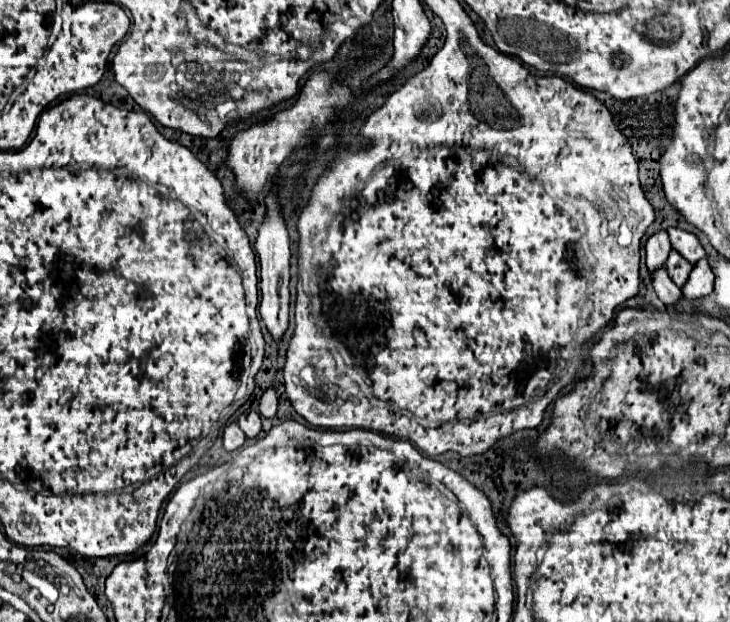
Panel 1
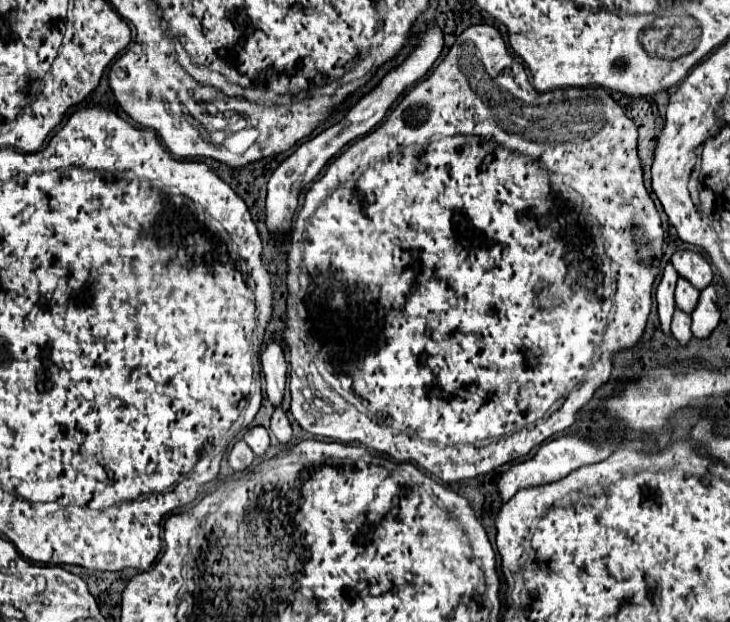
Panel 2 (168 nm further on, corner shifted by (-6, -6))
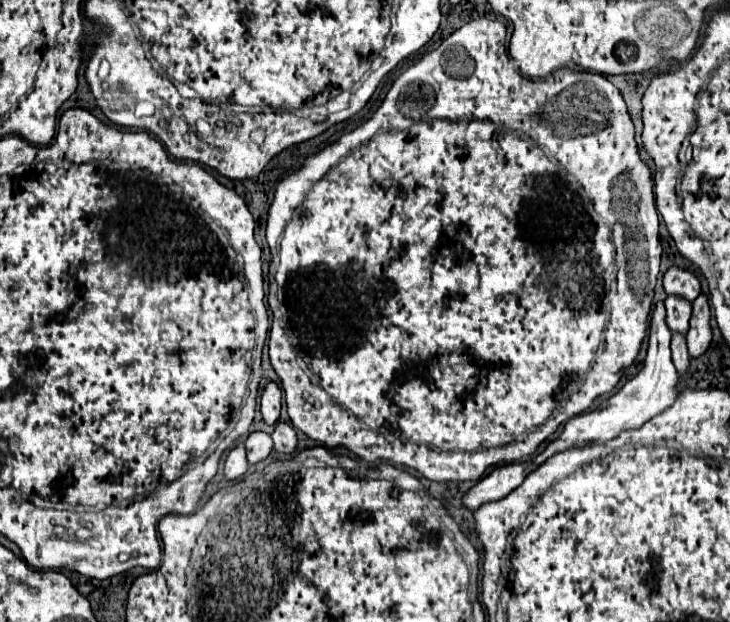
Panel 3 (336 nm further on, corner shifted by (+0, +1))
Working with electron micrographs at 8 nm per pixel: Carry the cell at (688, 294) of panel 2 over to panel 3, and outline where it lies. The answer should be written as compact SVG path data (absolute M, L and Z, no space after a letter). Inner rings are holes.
M668 296L664 300L664 308L666 308L666 324L668 324L668 328L672 332L686 334L688 332L688 320L692 316L692 304L684 302L682 298Z

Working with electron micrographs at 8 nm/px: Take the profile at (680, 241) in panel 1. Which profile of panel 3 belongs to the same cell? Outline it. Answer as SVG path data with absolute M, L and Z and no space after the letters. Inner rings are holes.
M672 266L666 274L664 274L664 290L668 296L678 296L684 298L688 302L696 300L696 296L700 296L700 282L698 278L684 268L676 268Z

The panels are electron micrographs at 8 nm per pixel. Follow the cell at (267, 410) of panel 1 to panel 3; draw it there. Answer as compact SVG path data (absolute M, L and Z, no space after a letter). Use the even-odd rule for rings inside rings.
M276 422L272 440L274 440L274 450L282 452L282 454L294 454L296 446L298 446L296 430L290 424L284 424L284 422Z

